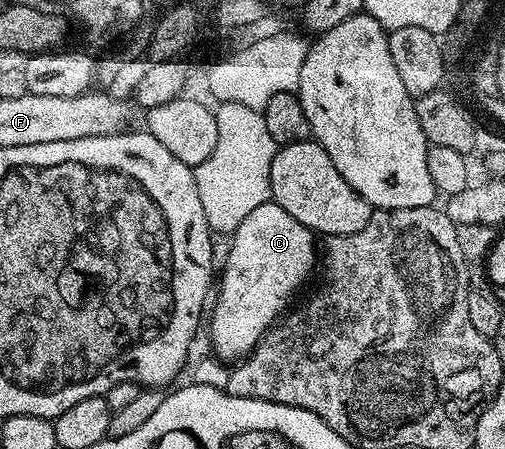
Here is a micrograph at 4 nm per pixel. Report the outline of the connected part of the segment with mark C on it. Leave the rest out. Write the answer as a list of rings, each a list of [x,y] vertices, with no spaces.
[[[270,201],[261,208],[261,215],[262,219],[246,219],[233,231],[231,239],[234,240],[230,243],[226,268],[222,271],[222,288],[219,291],[217,288],[208,315],[213,354],[222,361],[237,361],[249,355],[263,333],[270,330],[291,306],[294,291],[305,285],[313,271],[315,274],[320,259],[319,248],[314,248],[315,232],[300,225],[292,213],[284,213],[280,205]]]

